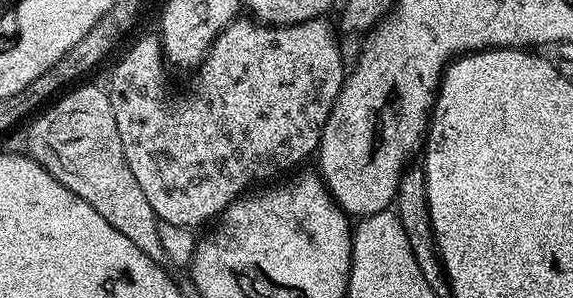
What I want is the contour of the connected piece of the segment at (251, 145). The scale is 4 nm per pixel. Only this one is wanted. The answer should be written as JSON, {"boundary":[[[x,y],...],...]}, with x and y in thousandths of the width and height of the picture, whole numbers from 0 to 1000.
{"boundary":[[[414,64],[403,70],[401,81],[393,91],[387,107],[384,107],[377,128],[372,131],[368,158],[363,161],[363,178],[356,188],[354,205],[349,208],[346,228],[340,235],[339,255],[342,255],[342,289],[337,292],[335,312],[321,312],[316,326],[298,326],[293,315],[293,245],[286,235],[286,218],[290,221],[290,195],[286,188],[286,158],[279,144],[277,121],[265,117],[265,124],[244,124],[230,154],[223,164],[223,181],[204,211],[202,221],[195,232],[195,262],[190,265],[188,282],[185,282],[185,302],[188,309],[188,326],[192,339],[192,356],[199,372],[199,403],[204,413],[208,463],[213,473],[213,503],[218,507],[220,547],[225,550],[227,570],[232,574],[234,594],[241,607],[241,624],[248,628],[248,644],[255,654],[255,671],[262,681],[262,695],[267,698],[267,708],[272,728],[277,732],[284,752],[290,755],[319,755],[323,762],[344,762],[342,755],[361,758],[365,745],[372,735],[382,732],[384,718],[389,715],[394,691],[403,681],[403,674],[412,671],[414,661],[431,651],[435,638],[442,631],[440,621],[445,607],[461,607],[466,594],[482,594],[487,581],[496,581],[501,567],[515,570],[518,560],[515,554],[524,554],[538,523],[550,517],[558,497],[558,456],[562,440],[569,426],[569,399],[576,386],[576,372],[583,359],[583,346],[590,332],[593,315],[593,299],[600,289],[600,265],[604,255],[604,215],[600,218],[600,191],[593,181],[593,151],[586,141],[586,111],[588,101],[571,84],[571,67],[553,64],[548,70],[527,70],[518,84],[464,84],[445,64],[431,64],[433,70],[424,70],[424,64]]]}

